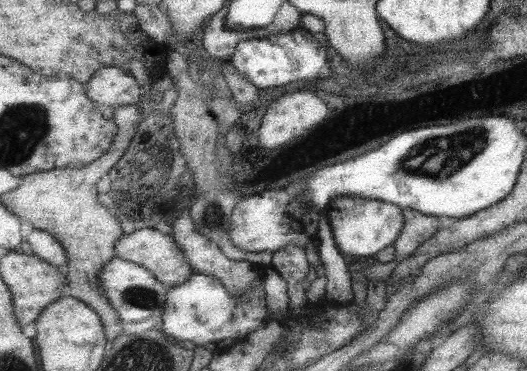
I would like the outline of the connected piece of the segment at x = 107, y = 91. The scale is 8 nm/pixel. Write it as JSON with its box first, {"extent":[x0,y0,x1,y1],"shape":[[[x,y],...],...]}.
{"extent":[86,66,142,107],"shape":[[[104,66],[86,86],[88,97],[102,107],[128,106],[138,103],[142,98],[138,80],[121,67]]]}

